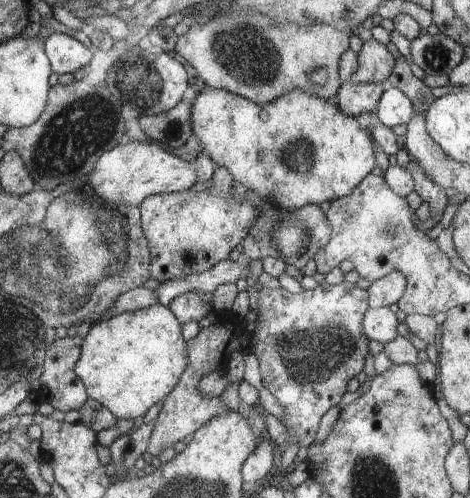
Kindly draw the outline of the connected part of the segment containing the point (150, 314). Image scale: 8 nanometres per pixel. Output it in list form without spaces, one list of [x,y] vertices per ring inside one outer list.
[[[156,303],[144,310],[125,312],[95,323],[82,339],[80,358],[74,367],[75,375],[83,382],[87,395],[107,408],[117,419],[145,417],[145,412],[153,404],[161,402],[174,391],[185,373],[189,348],[181,336],[181,324],[173,314],[170,308]]]

